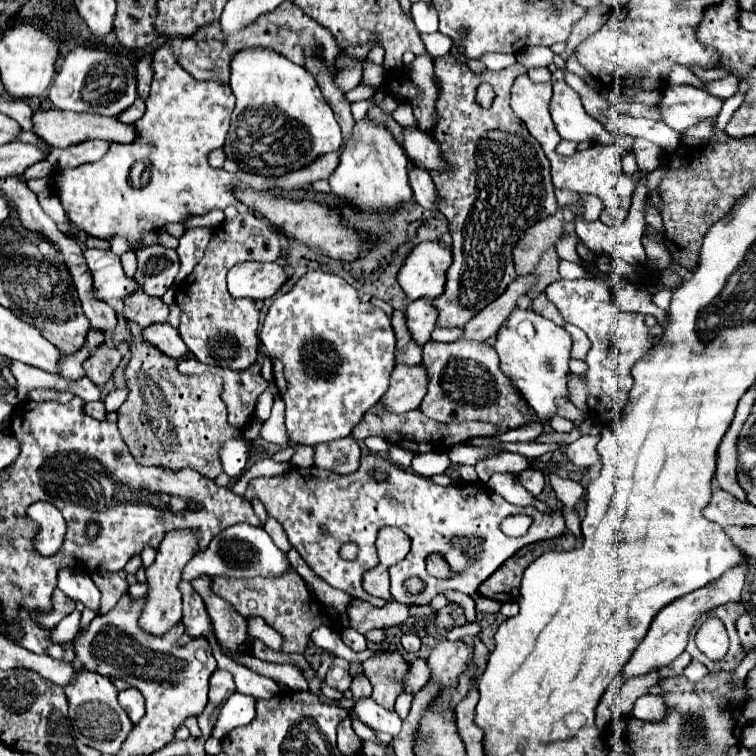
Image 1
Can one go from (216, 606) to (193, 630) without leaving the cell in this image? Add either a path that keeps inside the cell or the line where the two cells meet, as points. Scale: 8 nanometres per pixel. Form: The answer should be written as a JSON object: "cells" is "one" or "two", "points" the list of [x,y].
{"cells":"two","points":[[191,581],[194,589],[205,601],[207,612],[214,626],[215,636]]}

